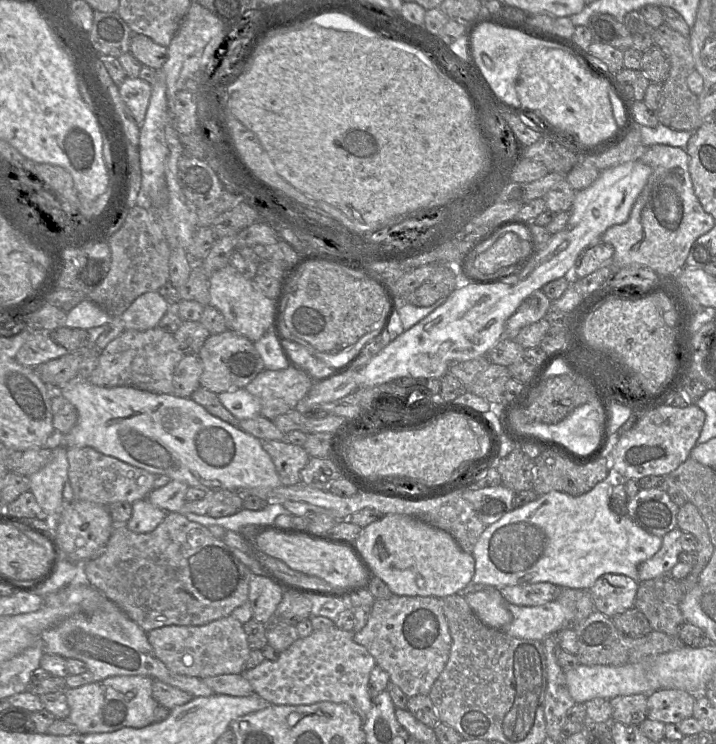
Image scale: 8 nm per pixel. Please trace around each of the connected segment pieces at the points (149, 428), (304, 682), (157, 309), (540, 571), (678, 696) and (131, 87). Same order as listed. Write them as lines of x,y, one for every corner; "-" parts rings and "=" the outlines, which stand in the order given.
82,379
53,391
61,394
77,410
77,422
64,436
65,448
91,447
152,474
167,475
172,480
185,482
207,493
252,487
274,488
282,485
275,465
260,439
211,415
191,398
152,393
130,386
102,387
=
336,626
314,630
280,653
275,661
265,659
241,674
255,693
275,705
308,705
321,701
348,704
364,721
371,710
369,677
376,661
369,651
356,643
355,632
=
147,292
137,297
120,316
125,329
145,331
157,327
171,306
157,292
=
611,468
604,481
583,495
574,497
560,491
551,491
487,526
472,553
475,559
472,583
500,590
506,586
550,582
562,588
589,590
604,574
623,574
639,582
639,565
657,553
663,540
660,536
646,532
628,515
621,516
610,509
612,487
626,480
=
661,689
648,695
647,718
677,724
693,716
696,697
680,689
=
126,77
118,88
135,122
142,125
150,102
152,86
140,78

